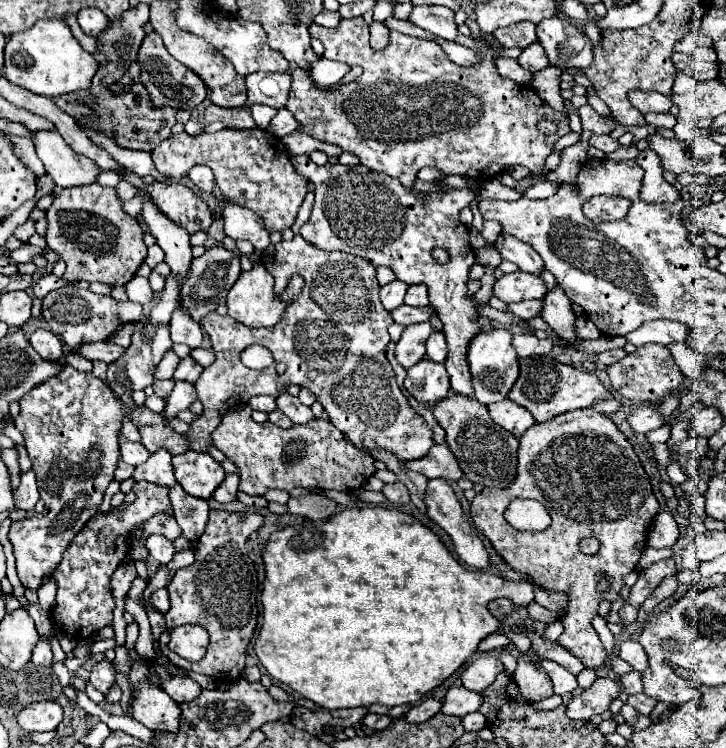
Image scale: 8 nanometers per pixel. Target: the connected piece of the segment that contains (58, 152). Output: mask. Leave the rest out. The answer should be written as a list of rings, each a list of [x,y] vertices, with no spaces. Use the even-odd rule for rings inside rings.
[[[54,130],[50,132],[34,132],[34,148],[38,152],[38,158],[46,164],[46,172],[54,178],[56,190],[68,188],[68,186],[84,186],[94,184],[100,168],[86,156],[78,156]]]

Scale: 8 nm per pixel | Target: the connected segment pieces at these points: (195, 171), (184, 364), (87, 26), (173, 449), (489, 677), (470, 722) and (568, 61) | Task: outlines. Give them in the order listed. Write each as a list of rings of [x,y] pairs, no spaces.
[[[194,166],[192,170],[190,170],[190,180],[194,182],[194,186],[196,188],[200,188],[202,192],[206,192],[208,196],[212,196],[212,192],[214,192],[214,186],[216,186],[216,182],[214,182],[214,176],[212,176],[212,170],[208,168],[208,166]]]
[[[182,358],[176,372],[174,372],[174,380],[188,380],[188,382],[196,382],[198,376],[202,374],[202,366],[196,364],[194,360],[190,358]]]
[[[84,8],[78,16],[78,24],[80,28],[88,34],[88,36],[98,36],[106,26],[108,26],[108,18],[104,16],[102,10],[96,8]]]
[[[150,424],[150,426],[138,426],[140,442],[146,446],[148,452],[158,452],[160,448],[168,450],[172,456],[186,452],[186,436],[174,432],[170,426],[162,424]]]
[[[484,654],[484,656],[476,658],[474,662],[470,662],[470,666],[462,672],[460,680],[468,690],[482,692],[484,688],[488,688],[494,682],[496,674],[502,670],[504,670],[504,666],[496,656]]]
[[[472,712],[472,714],[466,714],[464,718],[462,718],[462,726],[466,728],[466,730],[474,730],[474,732],[478,732],[480,728],[486,728],[486,718],[480,714],[480,712]]]
[[[558,16],[542,20],[536,24],[536,36],[552,66],[586,68],[592,64],[592,42],[570,20]]]

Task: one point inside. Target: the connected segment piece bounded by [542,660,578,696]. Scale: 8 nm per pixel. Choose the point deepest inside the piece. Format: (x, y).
(565, 682)

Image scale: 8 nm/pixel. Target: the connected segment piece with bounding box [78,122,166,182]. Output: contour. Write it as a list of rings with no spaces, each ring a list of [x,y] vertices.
[[[78,122],[78,126],[90,136],[92,144],[96,144],[98,148],[104,148],[122,168],[136,172],[138,176],[152,176],[158,182],[164,182],[166,178],[162,174],[156,172],[154,162],[150,158],[150,152],[140,152],[140,150],[128,150],[128,148],[120,148],[114,140],[110,140],[108,136],[104,136],[98,130],[90,130],[84,122]]]

